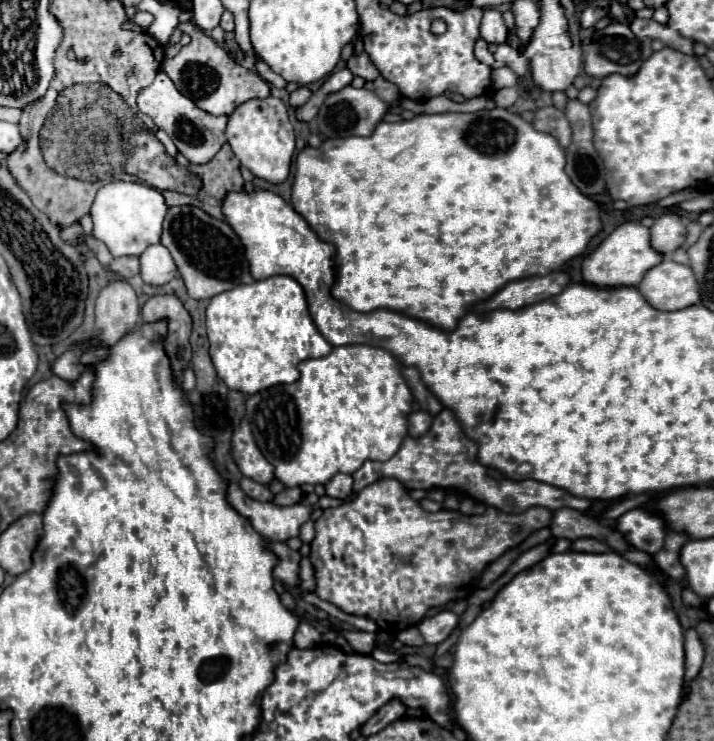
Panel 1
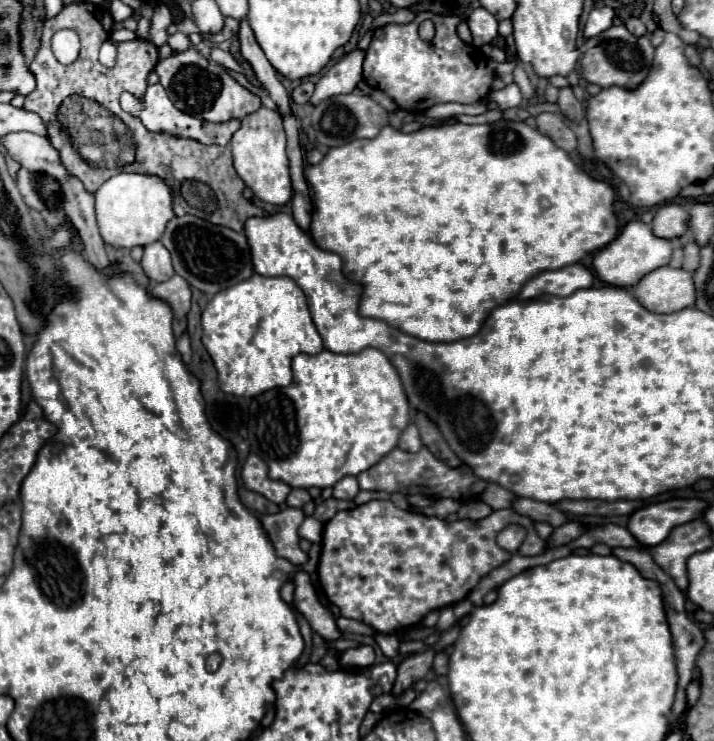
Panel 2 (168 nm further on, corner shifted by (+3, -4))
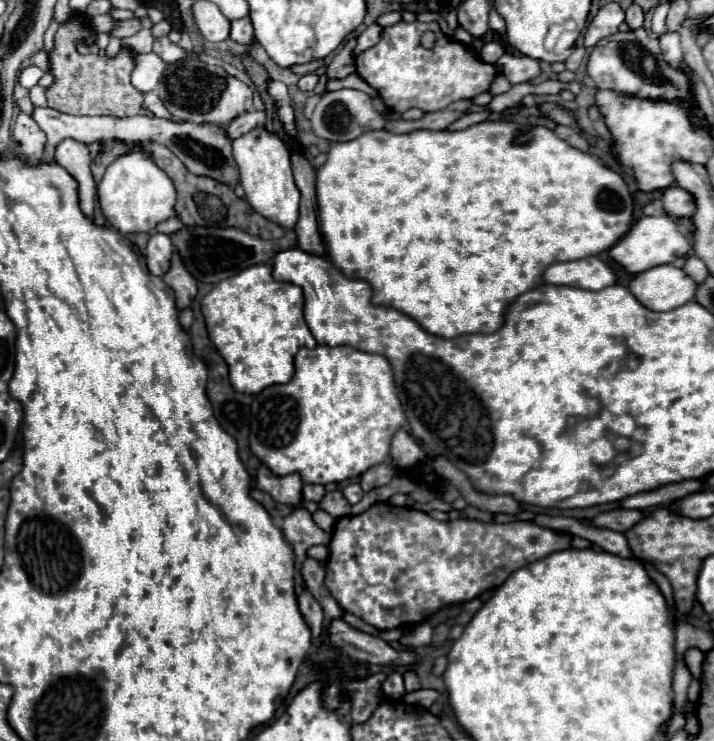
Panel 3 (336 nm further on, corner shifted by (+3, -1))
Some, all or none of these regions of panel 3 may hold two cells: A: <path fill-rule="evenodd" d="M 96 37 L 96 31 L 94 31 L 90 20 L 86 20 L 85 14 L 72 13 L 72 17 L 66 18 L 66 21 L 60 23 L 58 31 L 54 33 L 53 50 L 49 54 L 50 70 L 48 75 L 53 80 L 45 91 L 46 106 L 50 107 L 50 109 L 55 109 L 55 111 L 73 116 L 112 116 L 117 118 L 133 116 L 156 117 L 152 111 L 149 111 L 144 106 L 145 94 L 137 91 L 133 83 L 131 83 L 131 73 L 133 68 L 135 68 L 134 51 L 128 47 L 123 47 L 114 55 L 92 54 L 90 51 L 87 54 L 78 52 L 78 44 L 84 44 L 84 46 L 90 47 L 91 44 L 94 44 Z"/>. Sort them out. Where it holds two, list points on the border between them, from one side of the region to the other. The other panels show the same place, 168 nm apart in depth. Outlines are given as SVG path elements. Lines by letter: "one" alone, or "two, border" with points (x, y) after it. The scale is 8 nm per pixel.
A: one

